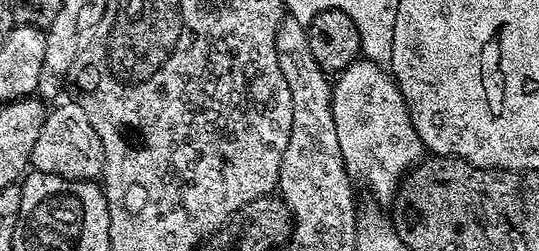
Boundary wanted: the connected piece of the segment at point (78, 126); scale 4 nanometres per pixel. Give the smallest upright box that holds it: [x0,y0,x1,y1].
[31,99,105,181]

